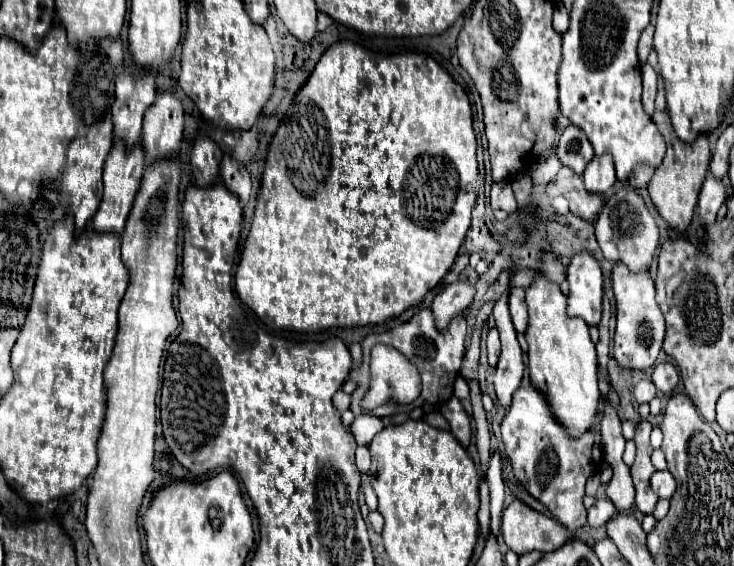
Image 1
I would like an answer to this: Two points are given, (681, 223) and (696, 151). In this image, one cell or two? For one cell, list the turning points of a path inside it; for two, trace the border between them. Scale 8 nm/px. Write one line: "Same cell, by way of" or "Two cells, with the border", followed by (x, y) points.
Same cell, by way of (676, 218), (680, 207)

